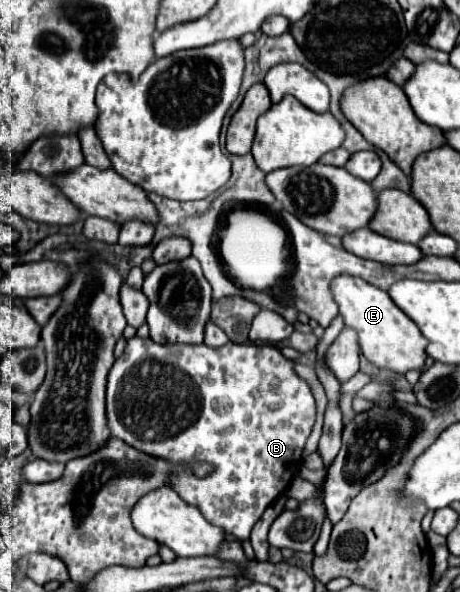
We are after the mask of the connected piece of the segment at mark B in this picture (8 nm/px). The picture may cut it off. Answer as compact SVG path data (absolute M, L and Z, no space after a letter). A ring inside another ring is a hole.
M138 336L126 340L126 348L124 354L114 362L114 366L110 368L106 385L106 420L108 420L108 430L114 438L124 440L126 444L132 444L134 448L146 452L146 454L154 454L158 458L166 458L172 464L176 464L176 472L172 476L172 488L188 502L194 504L202 510L204 518L214 524L220 526L222 530L226 530L228 534L236 536L238 540L248 540L250 532L254 528L254 524L260 520L260 516L264 514L264 510L284 492L284 488L288 486L290 478L294 478L294 472L300 466L300 454L304 450L304 444L312 432L314 426L314 418L316 418L316 404L314 404L314 396L308 388L308 384L294 372L294 362L284 358L280 354L278 348L272 346L250 346L250 344L226 344L222 348L206 348L202 346L160 346L156 342L142 340ZM192 462L208 462L212 466L216 466L216 470L208 476L208 478L194 478L192 472L186 468Z

